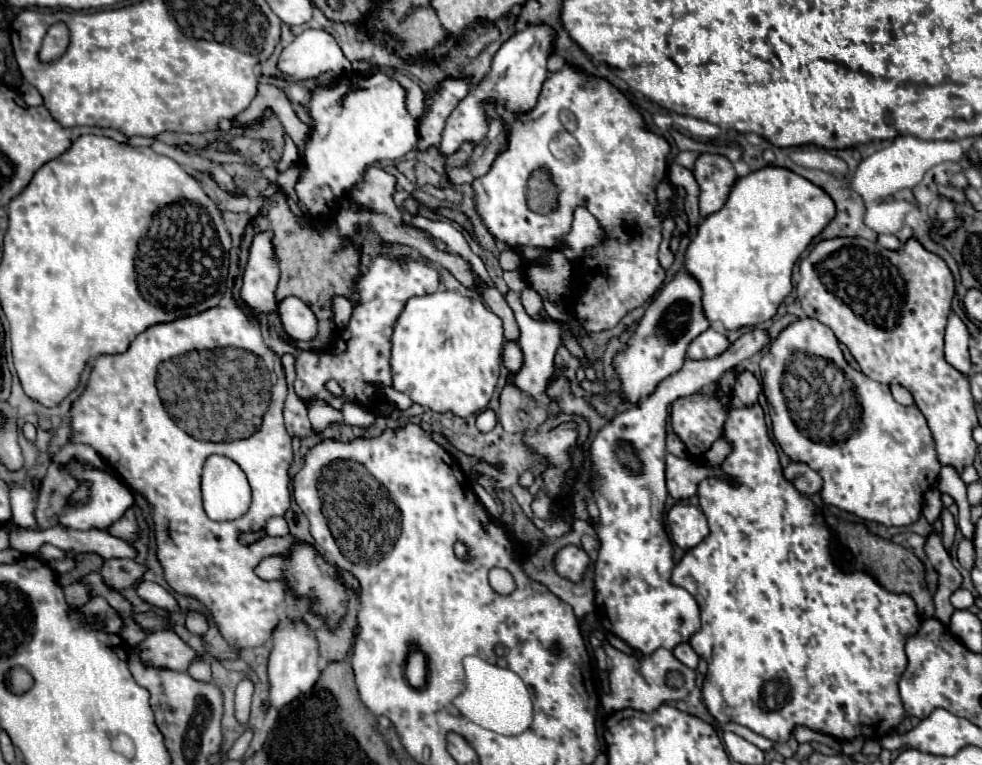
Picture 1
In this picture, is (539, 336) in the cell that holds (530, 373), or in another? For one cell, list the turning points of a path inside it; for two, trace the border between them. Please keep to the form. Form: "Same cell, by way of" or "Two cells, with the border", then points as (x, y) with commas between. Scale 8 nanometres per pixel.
Same cell, by way of (530, 356)

